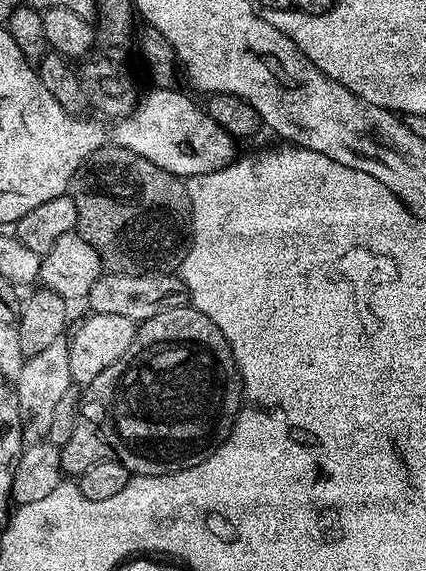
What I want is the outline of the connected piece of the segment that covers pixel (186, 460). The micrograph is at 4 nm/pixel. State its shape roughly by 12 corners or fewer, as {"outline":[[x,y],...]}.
{"outline":[[190,306],[136,327],[82,389],[60,466],[199,464],[243,381]]}

